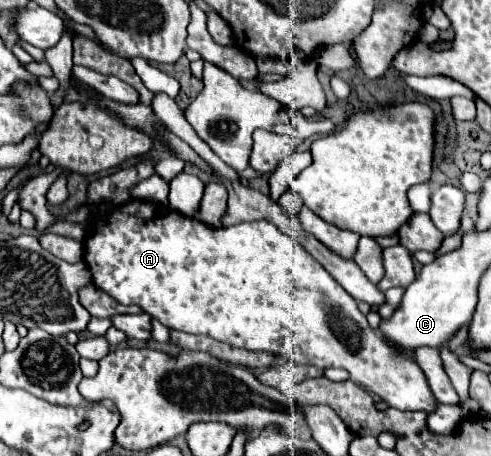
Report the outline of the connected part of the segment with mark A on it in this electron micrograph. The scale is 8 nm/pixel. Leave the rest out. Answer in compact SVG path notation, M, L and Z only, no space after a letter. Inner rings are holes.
M131 200L117 206L105 218L103 228L97 232L93 230L93 234L87 236L85 262L97 288L121 304L141 306L167 328L205 334L247 350L265 350L293 364L343 368L351 374L355 384L375 392L397 410L421 410L431 414L439 406L421 366L389 348L369 326L365 314L359 312L357 300L343 290L343 286L335 284L331 274L299 242L267 220L209 228L203 222L163 208L161 204Z

